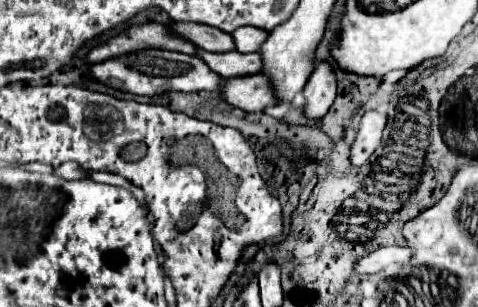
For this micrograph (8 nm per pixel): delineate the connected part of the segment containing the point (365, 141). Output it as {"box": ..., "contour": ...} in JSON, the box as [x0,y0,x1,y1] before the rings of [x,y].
{"box":[351,110,389,166],"contour":[[[369,110],[363,114],[357,140],[351,148],[351,162],[355,166],[365,164],[369,160],[369,156],[381,146],[381,138],[383,138],[387,120],[389,120],[389,116],[379,110]]]}

